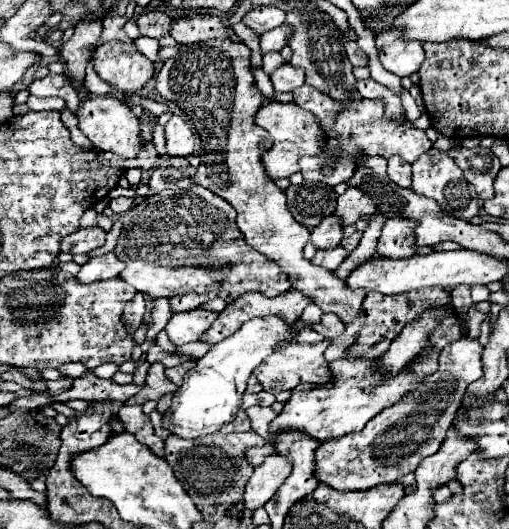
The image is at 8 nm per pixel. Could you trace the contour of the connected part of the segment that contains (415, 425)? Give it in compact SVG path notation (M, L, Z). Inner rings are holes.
M469 336L447 344L439 356L439 370L427 376L419 388L371 418L361 432L329 440L317 448L315 478L335 490L369 490L379 484L393 484L397 478L415 472L423 458L439 450L467 386L483 376L481 352L483 346Z

